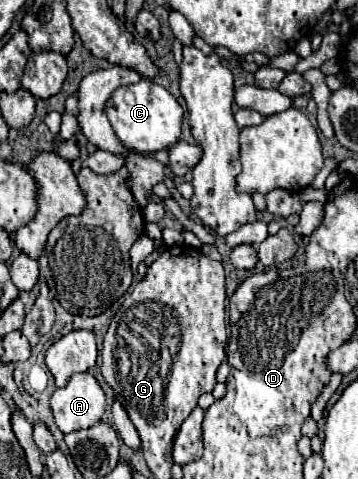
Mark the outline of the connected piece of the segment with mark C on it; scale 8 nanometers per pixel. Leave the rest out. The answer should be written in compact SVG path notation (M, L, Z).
M141 79L139 83L127 87L119 87L113 93L111 105L107 107L107 117L111 119L111 125L121 143L133 147L139 153L155 153L161 149L169 149L181 137L183 107L165 87L147 79Z

